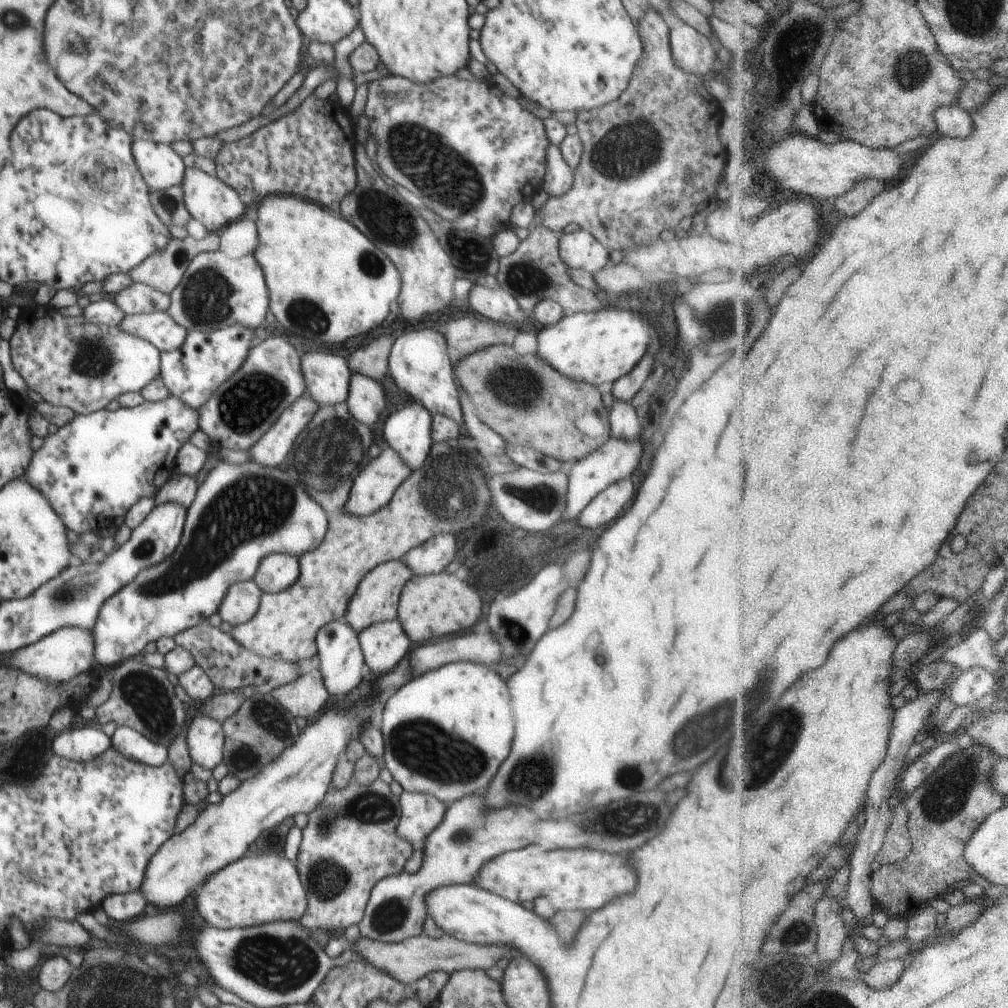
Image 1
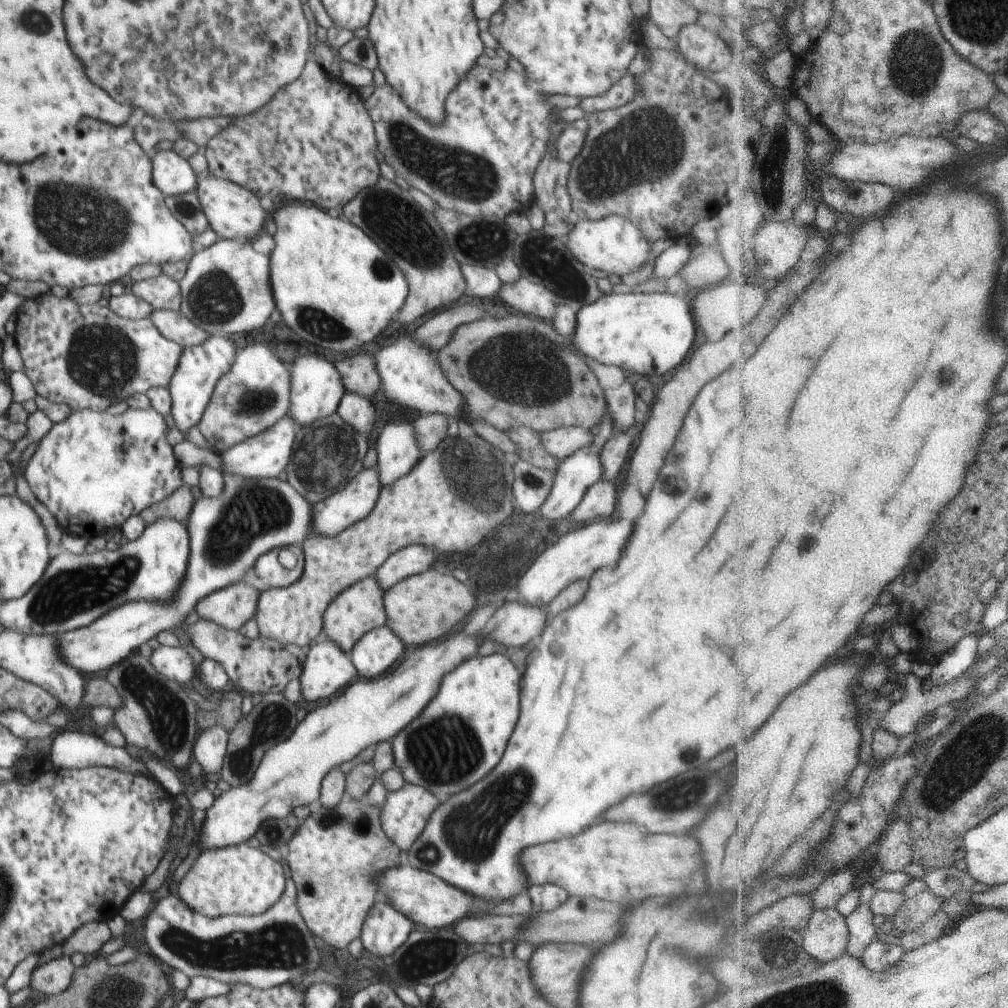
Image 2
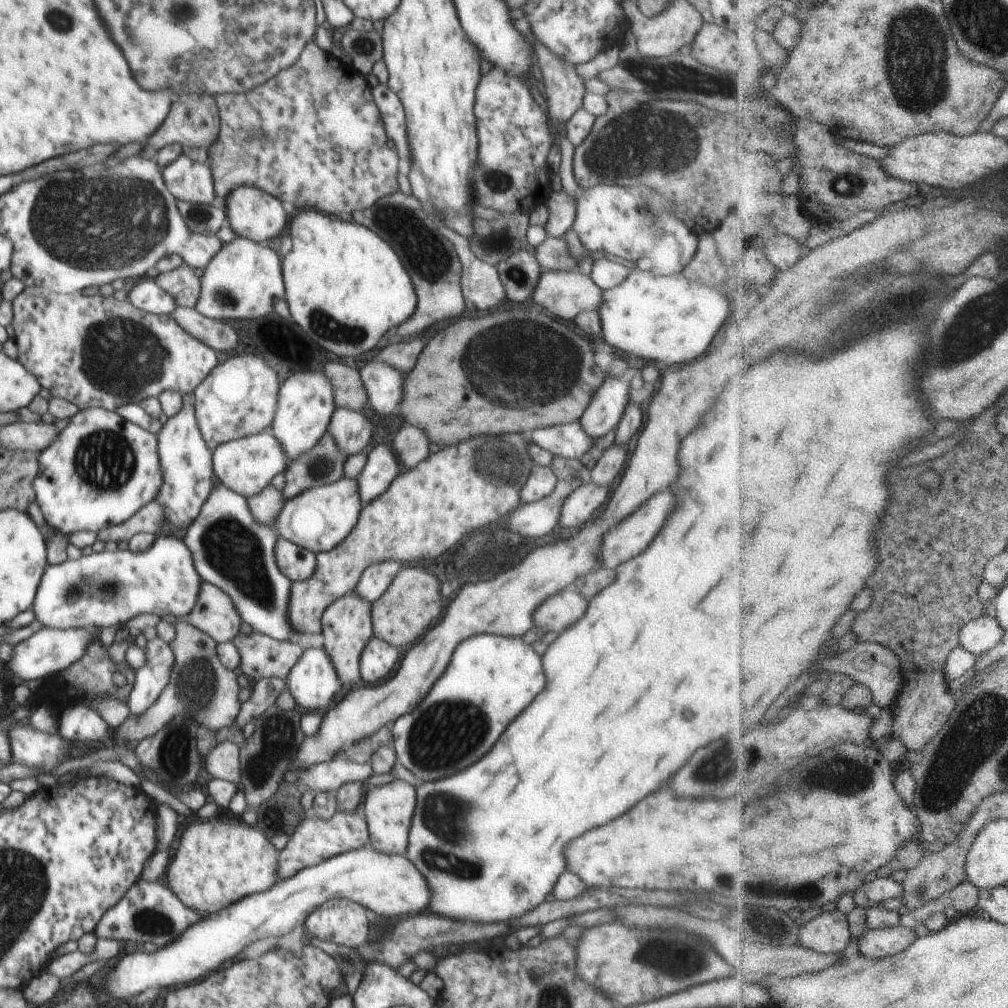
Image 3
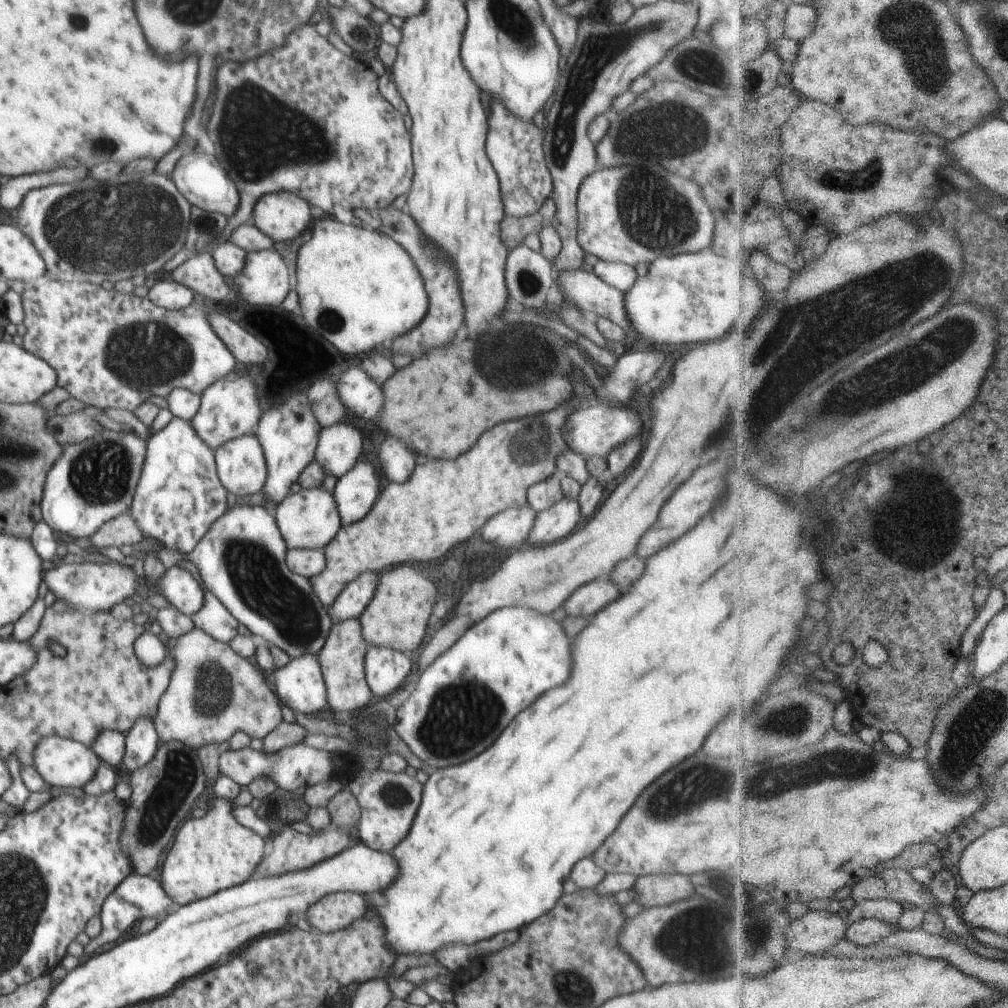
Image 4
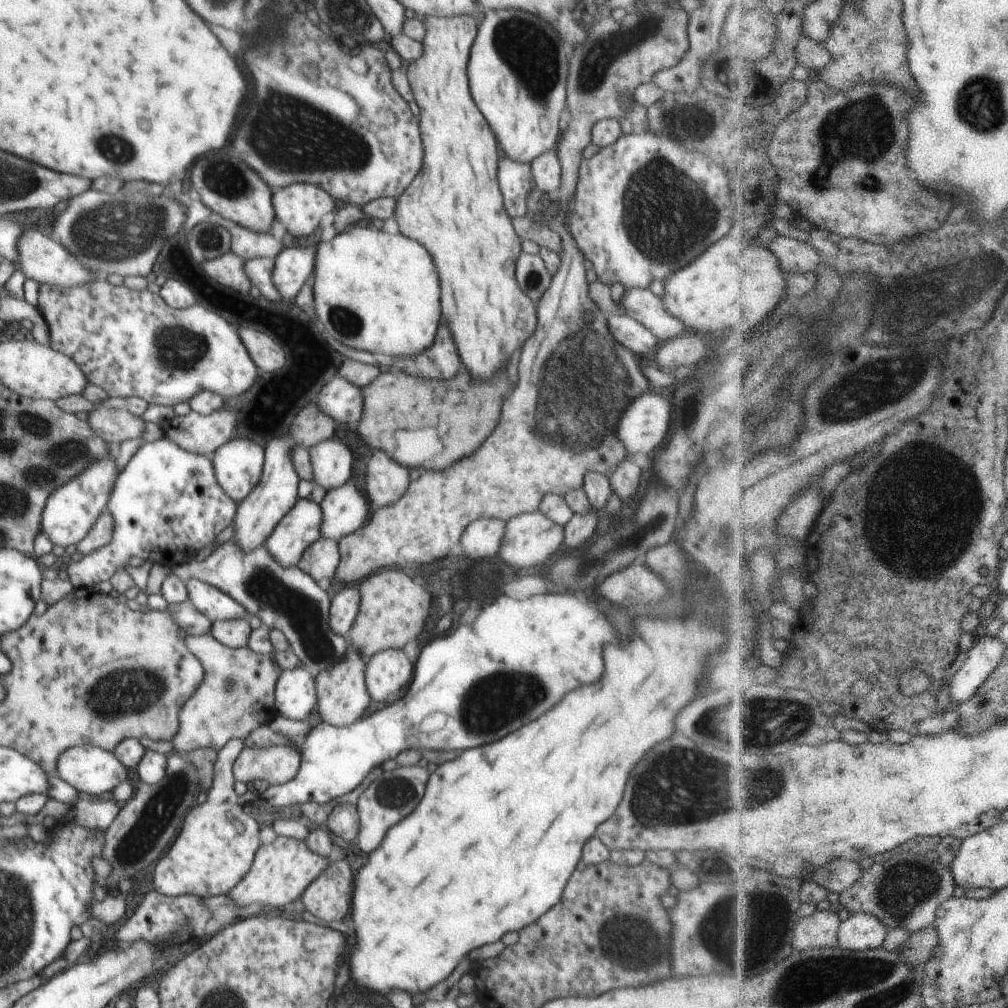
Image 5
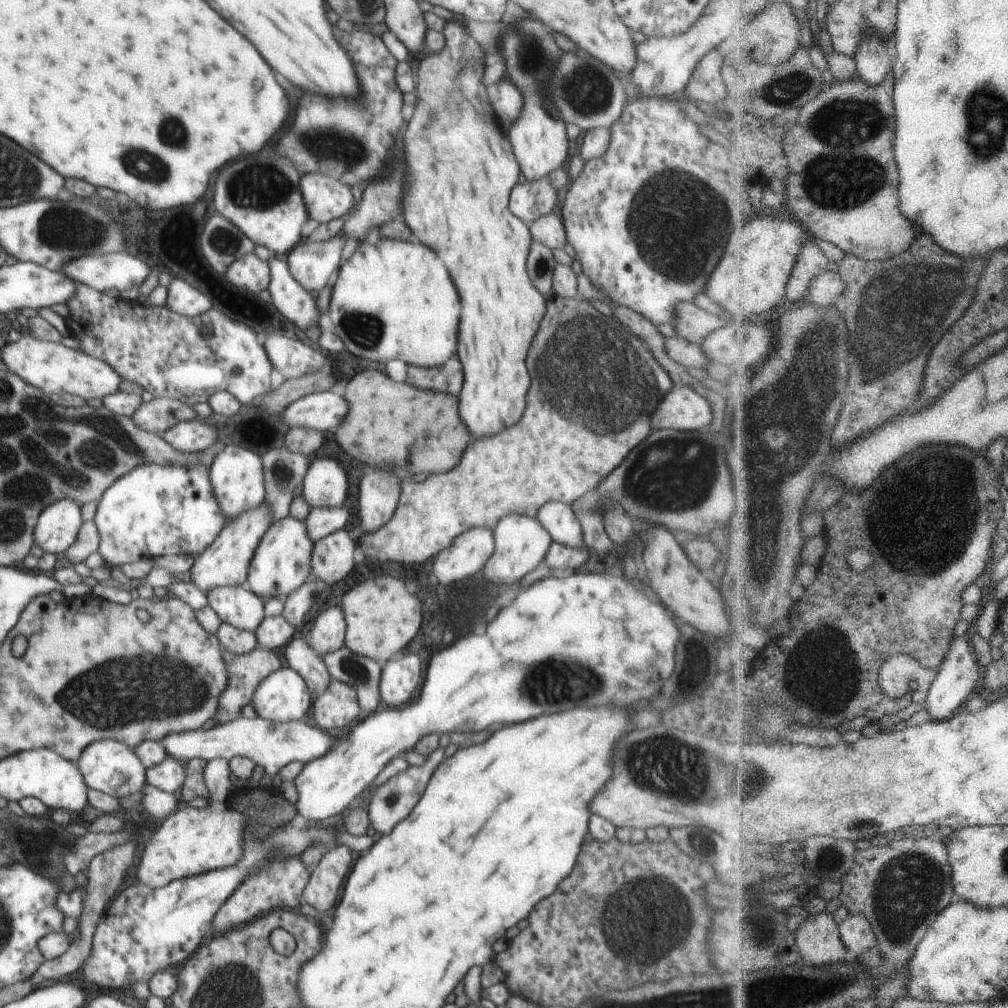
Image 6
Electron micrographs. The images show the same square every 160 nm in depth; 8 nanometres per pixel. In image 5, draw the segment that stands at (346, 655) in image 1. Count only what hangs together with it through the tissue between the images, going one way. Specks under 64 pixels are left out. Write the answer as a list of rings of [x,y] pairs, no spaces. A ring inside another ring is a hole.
[[[304,666],[281,671],[275,686],[275,713],[290,720],[304,720],[316,708],[315,677]]]

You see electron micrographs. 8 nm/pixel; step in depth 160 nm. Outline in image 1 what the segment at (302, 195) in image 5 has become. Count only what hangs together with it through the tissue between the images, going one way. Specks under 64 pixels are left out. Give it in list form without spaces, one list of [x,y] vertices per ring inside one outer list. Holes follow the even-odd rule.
[[[186,167],[180,184],[183,192],[183,203],[191,218],[199,220],[209,231],[218,232],[229,222],[248,214],[246,204],[241,196],[228,185],[225,185],[216,175],[210,175],[194,167]]]

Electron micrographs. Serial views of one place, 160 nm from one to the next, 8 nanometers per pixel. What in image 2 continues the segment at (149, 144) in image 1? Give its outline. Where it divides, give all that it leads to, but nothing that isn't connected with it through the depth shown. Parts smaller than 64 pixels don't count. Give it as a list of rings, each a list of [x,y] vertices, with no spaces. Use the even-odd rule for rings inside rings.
[[[158,151],[150,160],[154,184],[165,197],[195,190],[198,175],[176,151]]]

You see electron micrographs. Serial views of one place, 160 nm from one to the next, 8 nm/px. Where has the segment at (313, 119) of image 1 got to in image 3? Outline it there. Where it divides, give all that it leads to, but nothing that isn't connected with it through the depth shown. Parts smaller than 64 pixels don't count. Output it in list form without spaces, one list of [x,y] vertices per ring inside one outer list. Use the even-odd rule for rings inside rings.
[[[310,43],[306,44],[306,48],[303,48],[302,54],[300,55],[300,66],[296,64],[296,66],[292,66],[290,70],[288,70],[288,78],[284,76],[282,78],[282,82],[278,82],[276,80],[276,76],[274,76],[274,80],[269,80],[264,84],[261,84],[260,87],[256,87],[256,90],[254,92],[248,92],[248,94],[238,96],[238,94],[230,94],[230,98],[228,98],[228,94],[224,94],[224,96],[218,96],[216,98],[216,102],[218,102],[218,108],[220,108],[220,128],[219,128],[219,135],[217,136],[217,139],[215,140],[215,143],[208,148],[209,152],[209,160],[208,164],[210,165],[211,172],[214,174],[214,190],[215,190],[215,198],[218,201],[217,204],[221,205],[223,208],[225,208],[225,198],[226,195],[233,191],[236,187],[241,186],[251,186],[259,188],[260,191],[267,192],[268,194],[271,194],[274,196],[274,198],[277,198],[278,200],[281,200],[281,202],[284,202],[284,206],[286,206],[286,212],[290,214],[290,216],[296,216],[298,214],[298,210],[302,210],[302,208],[316,208],[317,211],[323,211],[328,212],[329,214],[334,214],[335,217],[338,218],[349,218],[352,212],[354,210],[366,210],[369,209],[370,206],[374,205],[375,202],[378,200],[378,198],[382,198],[382,196],[386,196],[389,194],[393,194],[394,191],[398,190],[398,185],[396,183],[396,175],[398,172],[404,170],[403,166],[400,164],[401,160],[398,158],[398,155],[396,154],[396,151],[392,146],[388,146],[388,135],[386,134],[385,128],[383,127],[383,120],[380,116],[379,108],[376,106],[376,103],[373,99],[373,94],[371,92],[372,87],[368,86],[368,82],[365,79],[364,76],[362,76],[360,73],[354,74],[354,76],[350,76],[350,78],[344,78],[344,65],[335,58],[330,58],[328,54],[326,54],[326,51],[318,50],[318,46],[310,46]],[[316,58],[326,58],[326,62],[324,62],[324,66],[316,66],[316,68],[312,68],[312,62],[316,62]],[[300,70],[304,70],[306,72],[306,76],[312,72],[316,78],[320,78],[320,74],[324,72],[328,72],[330,76],[330,80],[334,80],[334,84],[330,84],[330,86],[346,86],[346,84],[350,84],[352,82],[352,88],[350,90],[332,90],[332,92],[336,92],[338,94],[338,110],[342,112],[348,112],[348,114],[340,114],[340,120],[338,120],[338,128],[314,128],[314,120],[310,120],[308,122],[308,126],[306,126],[306,96],[286,96],[282,90],[282,86],[298,86],[298,84],[294,84],[294,82],[298,82],[298,72]]]

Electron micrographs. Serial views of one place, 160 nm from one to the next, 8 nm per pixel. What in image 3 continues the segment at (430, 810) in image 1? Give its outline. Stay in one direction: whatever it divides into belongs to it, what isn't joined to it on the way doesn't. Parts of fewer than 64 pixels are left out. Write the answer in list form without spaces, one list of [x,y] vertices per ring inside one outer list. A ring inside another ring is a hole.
[[[394,780],[374,789],[365,800],[361,813],[369,830],[368,844],[387,855],[405,855],[409,843],[409,830],[417,805],[417,786],[403,780]]]

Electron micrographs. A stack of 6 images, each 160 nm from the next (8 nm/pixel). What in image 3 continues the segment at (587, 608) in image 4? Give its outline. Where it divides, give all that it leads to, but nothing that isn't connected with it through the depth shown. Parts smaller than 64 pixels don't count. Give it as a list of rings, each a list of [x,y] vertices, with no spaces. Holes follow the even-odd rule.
[[[568,585],[562,592],[546,597],[533,610],[533,624],[542,632],[562,632],[584,614],[586,604],[574,586]]]

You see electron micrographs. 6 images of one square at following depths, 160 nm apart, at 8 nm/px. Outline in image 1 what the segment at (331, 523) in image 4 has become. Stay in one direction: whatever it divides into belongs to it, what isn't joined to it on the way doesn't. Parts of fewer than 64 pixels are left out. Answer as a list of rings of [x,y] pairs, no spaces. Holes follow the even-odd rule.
[[[390,445],[386,446],[355,476],[343,512],[354,516],[364,516],[380,510],[390,502],[394,492],[411,474],[411,468],[401,459],[399,452]]]

